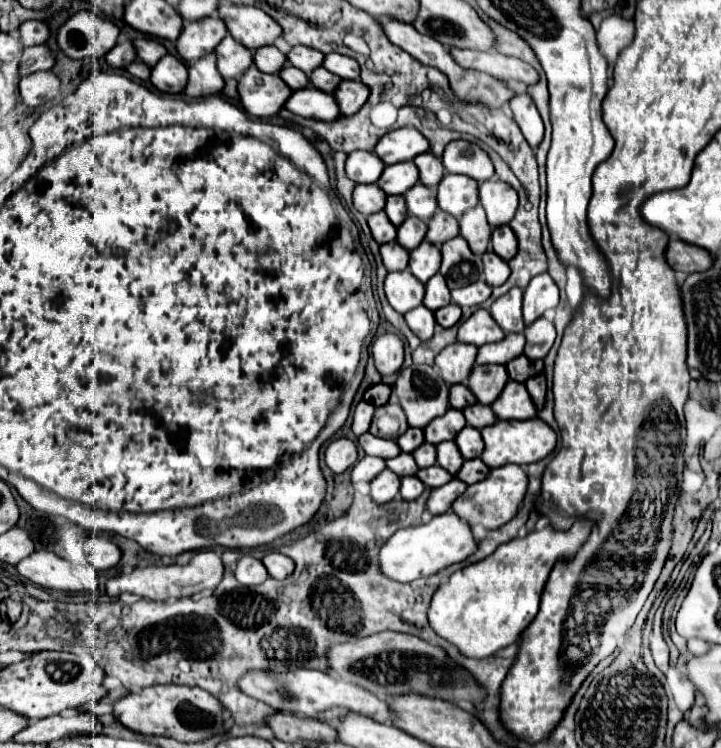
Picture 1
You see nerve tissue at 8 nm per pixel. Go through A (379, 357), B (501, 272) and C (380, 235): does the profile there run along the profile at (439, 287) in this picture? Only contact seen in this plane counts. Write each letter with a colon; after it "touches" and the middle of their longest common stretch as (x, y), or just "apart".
A: apart
B: apart
C: apart

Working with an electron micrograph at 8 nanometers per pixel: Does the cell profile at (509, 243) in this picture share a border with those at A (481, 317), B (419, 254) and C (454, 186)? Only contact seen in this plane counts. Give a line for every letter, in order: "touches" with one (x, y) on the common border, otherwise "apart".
A: apart
B: apart
C: apart

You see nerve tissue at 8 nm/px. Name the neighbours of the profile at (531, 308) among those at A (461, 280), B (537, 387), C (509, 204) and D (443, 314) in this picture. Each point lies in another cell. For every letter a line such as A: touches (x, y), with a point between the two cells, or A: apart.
A: apart
B: apart
C: apart
D: apart

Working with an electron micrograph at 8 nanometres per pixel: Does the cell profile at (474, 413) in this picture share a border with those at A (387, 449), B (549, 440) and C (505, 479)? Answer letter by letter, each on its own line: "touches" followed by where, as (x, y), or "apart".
A: apart
B: touches (488, 425)
C: apart

